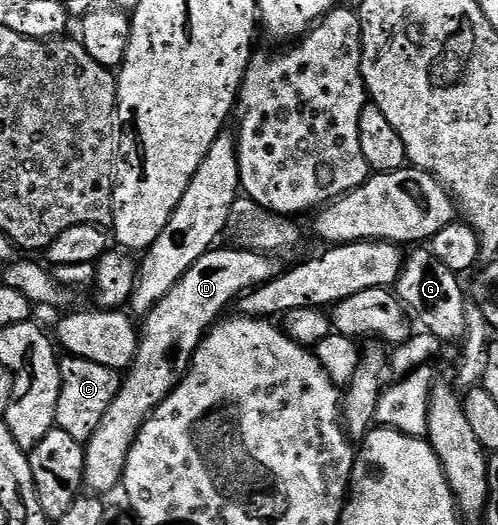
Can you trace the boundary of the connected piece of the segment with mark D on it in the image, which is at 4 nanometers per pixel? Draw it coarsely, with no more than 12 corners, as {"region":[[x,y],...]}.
{"region":[[212,249],[141,320],[84,483],[117,488],[130,446],[226,306],[282,274]]}

